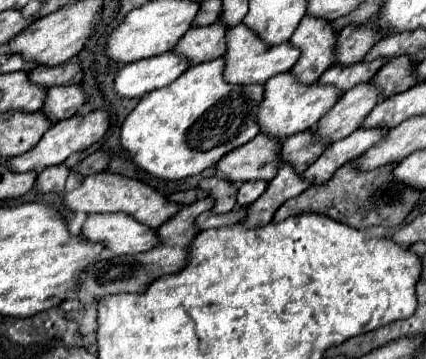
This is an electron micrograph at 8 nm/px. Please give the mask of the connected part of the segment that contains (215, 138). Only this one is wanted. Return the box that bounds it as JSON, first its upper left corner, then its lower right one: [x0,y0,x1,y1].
[121,57,263,179]

